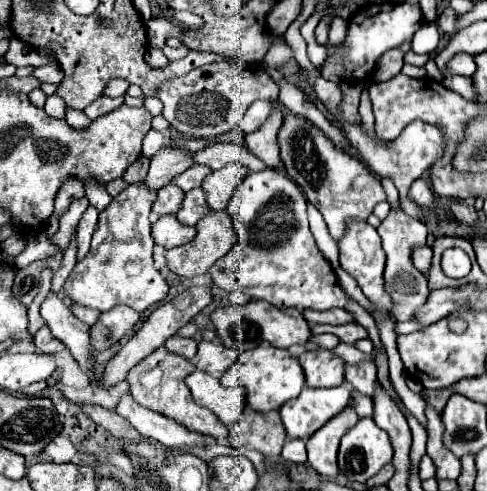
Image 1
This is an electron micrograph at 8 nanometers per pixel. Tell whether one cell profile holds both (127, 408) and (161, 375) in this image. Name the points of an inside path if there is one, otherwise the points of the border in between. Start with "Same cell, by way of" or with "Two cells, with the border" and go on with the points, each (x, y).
Two cells, with the border (129, 393), (138, 404), (158, 412), (158, 414), (163, 414), (166, 418), (171, 418), (180, 426), (185, 426), (186, 428)

